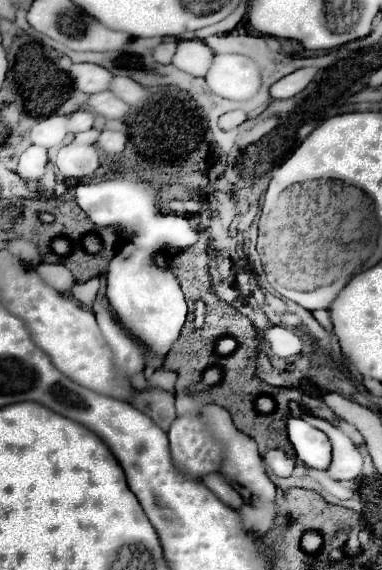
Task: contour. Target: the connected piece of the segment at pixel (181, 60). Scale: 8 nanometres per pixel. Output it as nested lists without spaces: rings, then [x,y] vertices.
[[[179,40],[171,64],[187,74],[205,76],[215,52],[201,40]]]

